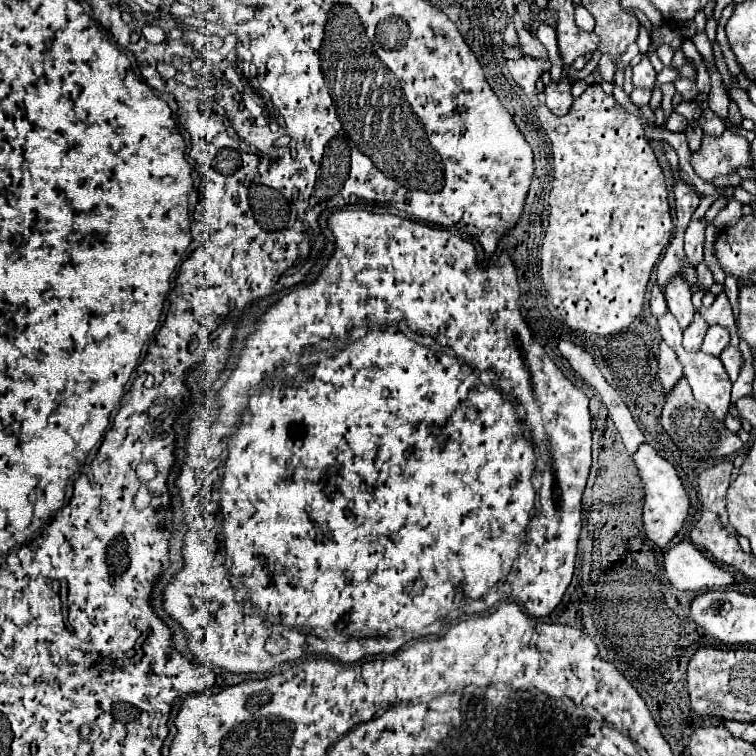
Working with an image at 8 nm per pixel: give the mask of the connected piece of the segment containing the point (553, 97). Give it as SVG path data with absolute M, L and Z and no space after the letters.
M561 77L557 83L549 83L545 87L545 95L547 95L547 107L553 115L565 115L571 107L571 85L569 85L569 77Z

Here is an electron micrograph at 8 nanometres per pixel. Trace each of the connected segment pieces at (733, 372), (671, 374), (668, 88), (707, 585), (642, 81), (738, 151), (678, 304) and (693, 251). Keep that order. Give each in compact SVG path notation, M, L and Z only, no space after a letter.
M729 345L729 347L725 347L725 351L719 355L719 359L723 361L723 365L725 365L725 369L727 369L731 381L735 381L737 375L739 375L739 371L741 371L741 365L743 365L741 353L739 353L735 347Z
M661 341L661 345L659 345L659 379L663 383L665 393L669 393L673 389L673 385L681 379L681 375L683 375L683 367L677 361L675 351L665 341Z
M664 83L660 86L660 89L663 95L661 108L663 109L666 118L665 119L665 123L666 123L667 119L673 112L673 107L671 103L672 103L673 95L676 93L676 89L673 83Z
M681 541L665 553L665 573L675 589L709 591L735 583L733 573L709 561L693 543Z
M643 55L641 63L637 67L633 67L633 85L635 87L647 87L647 89L653 89L655 87L655 69L649 61L647 55Z
M725 131L721 137L703 137L699 153L693 153L693 169L705 181L711 181L717 175L733 173L737 167L751 167L751 147L749 143L731 131Z
M681 277L671 279L669 287L665 287L665 299L667 299L667 309L675 315L679 321L681 329L687 329L689 323L693 321L695 309L691 305L691 283L685 283Z
M691 221L685 231L685 255L691 265L703 261L703 241L705 241L705 223Z

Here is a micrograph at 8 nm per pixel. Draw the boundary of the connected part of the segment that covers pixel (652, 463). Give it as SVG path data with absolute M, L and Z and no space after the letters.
M643 443L639 447L639 451L633 455L633 459L639 469L641 481L645 485L645 507L643 507L645 533L655 545L667 547L673 541L673 537L681 531L683 523L687 521L691 499L675 471L675 467L669 461L665 461L649 443Z

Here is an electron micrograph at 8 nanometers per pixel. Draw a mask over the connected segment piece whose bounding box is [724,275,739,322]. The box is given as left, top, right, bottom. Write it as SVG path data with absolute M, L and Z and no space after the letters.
M731 275L726 276L724 282L724 291L732 306L733 315L736 322L739 315L738 286L737 286L737 280L733 276Z

